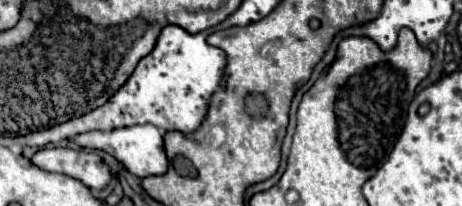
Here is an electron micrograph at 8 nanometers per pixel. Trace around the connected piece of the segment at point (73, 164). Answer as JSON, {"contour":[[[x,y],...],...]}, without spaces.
{"contour":[[[53,148],[39,150],[31,162],[47,172],[59,172],[71,178],[77,178],[87,188],[101,190],[111,180],[109,166],[95,152],[81,152],[71,148]]]}

